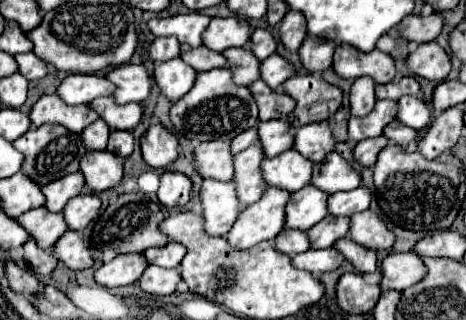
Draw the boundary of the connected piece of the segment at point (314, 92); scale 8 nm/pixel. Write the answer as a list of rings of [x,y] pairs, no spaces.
[[[312,73],[290,77],[282,87],[296,99],[296,109],[292,111],[292,119],[288,119],[294,129],[328,119],[342,103],[340,87],[330,85]]]

